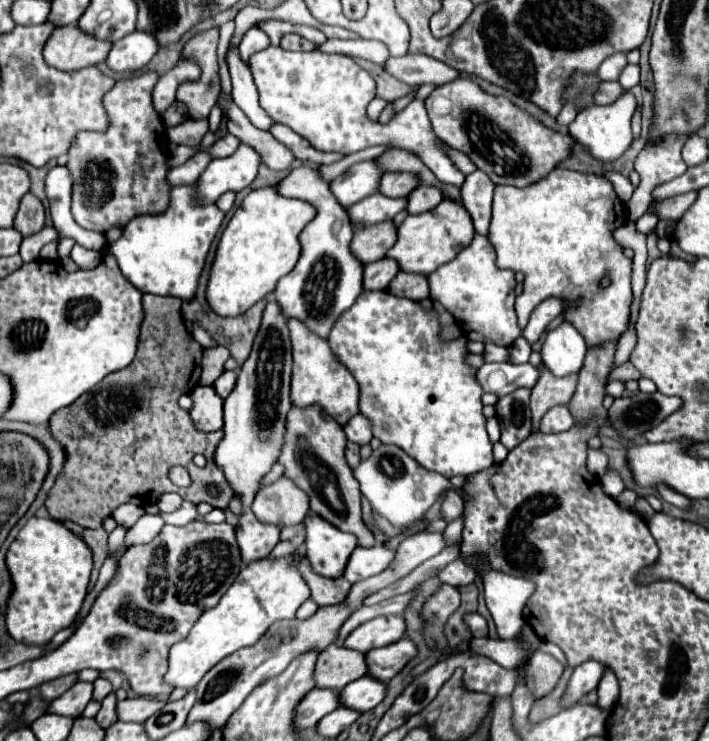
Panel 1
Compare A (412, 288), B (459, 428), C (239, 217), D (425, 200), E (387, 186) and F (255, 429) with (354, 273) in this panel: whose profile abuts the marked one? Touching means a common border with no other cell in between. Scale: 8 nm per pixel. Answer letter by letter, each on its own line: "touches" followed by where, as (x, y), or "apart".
A: apart
B: touches (343, 312)
C: touches (299, 233)
D: apart
E: apart
F: touches (280, 307)

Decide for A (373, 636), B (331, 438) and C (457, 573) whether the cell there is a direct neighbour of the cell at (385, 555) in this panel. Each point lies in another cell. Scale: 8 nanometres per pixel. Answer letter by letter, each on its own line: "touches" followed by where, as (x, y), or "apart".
A: apart
B: touches (366, 546)
C: apart

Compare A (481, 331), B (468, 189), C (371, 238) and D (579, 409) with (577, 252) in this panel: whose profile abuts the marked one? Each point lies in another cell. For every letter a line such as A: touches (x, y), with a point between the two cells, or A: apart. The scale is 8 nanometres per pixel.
A: touches (495, 257)
B: touches (491, 210)
C: apart
D: touches (602, 342)

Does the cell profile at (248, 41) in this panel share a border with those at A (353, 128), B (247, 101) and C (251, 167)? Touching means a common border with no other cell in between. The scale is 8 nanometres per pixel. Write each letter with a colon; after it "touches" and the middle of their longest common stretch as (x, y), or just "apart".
A: touches (256, 53)
B: touches (240, 58)
C: apart

